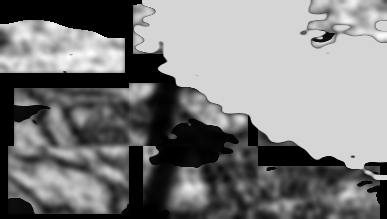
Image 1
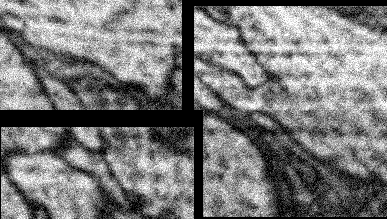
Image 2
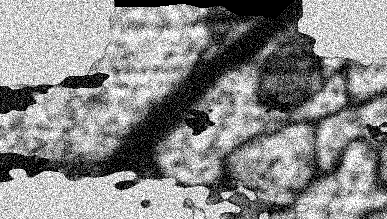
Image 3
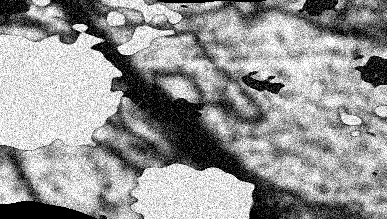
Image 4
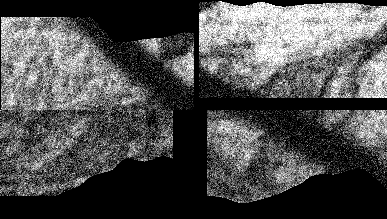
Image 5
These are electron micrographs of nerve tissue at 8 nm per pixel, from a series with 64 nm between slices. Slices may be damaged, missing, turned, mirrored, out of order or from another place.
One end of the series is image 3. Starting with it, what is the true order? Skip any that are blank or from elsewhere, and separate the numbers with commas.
3, 5, 1, 2, 4

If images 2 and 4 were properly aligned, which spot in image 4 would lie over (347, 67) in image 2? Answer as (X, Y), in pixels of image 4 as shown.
(306, 74)

